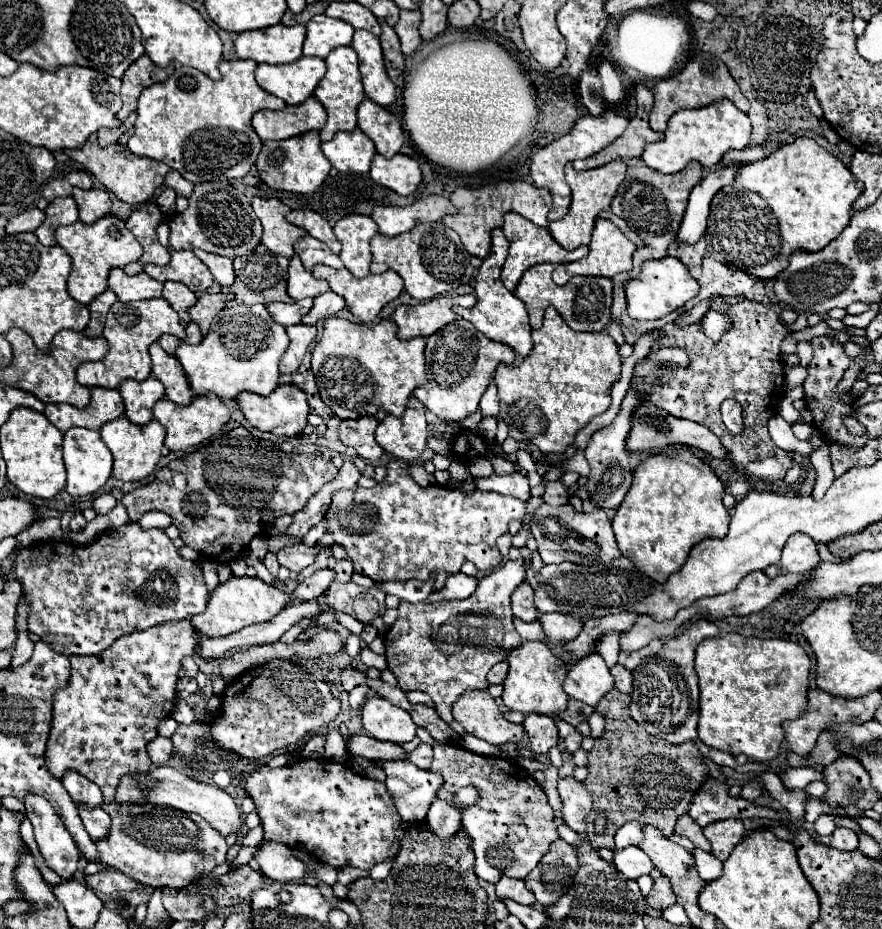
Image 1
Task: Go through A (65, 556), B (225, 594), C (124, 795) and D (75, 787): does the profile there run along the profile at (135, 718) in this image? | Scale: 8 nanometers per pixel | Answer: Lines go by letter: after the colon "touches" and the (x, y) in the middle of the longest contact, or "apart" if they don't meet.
A: touches (129, 633)
B: touches (192, 626)
C: touches (118, 784)
D: touches (88, 779)

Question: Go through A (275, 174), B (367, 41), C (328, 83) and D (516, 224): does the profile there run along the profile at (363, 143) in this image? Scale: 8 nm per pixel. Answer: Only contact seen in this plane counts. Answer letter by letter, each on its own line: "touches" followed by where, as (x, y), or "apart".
A: touches (325, 155)
B: apart
C: touches (339, 131)
D: apart

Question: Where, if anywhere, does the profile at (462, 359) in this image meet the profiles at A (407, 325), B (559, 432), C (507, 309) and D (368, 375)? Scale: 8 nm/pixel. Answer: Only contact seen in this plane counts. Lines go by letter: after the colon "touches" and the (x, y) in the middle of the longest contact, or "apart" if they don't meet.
A: touches (442, 327)
B: touches (504, 363)
C: touches (489, 337)
D: touches (425, 366)

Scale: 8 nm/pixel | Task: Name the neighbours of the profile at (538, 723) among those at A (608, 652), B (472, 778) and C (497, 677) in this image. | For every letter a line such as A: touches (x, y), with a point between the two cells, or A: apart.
A: apart
B: apart
C: apart

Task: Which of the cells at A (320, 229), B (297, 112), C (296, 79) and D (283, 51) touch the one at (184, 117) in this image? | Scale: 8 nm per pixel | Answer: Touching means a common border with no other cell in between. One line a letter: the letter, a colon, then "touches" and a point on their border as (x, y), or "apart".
A: apart
B: touches (255, 113)
C: touches (264, 88)
D: touches (248, 59)

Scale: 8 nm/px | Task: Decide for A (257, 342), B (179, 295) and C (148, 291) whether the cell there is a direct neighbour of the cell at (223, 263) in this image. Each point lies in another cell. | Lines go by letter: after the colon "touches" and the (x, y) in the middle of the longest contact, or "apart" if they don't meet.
A: apart
B: apart
C: apart

